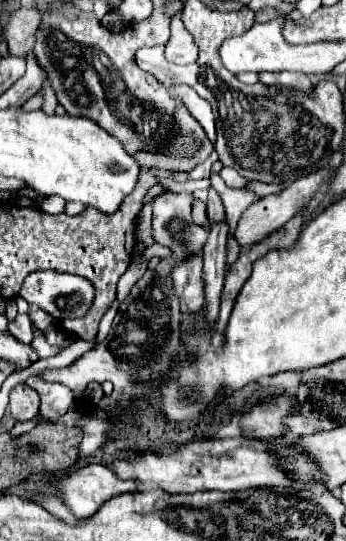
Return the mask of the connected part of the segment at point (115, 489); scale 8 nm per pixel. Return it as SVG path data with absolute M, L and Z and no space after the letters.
M88 465L88 467L84 467L84 469L78 469L78 471L74 471L74 473L68 473L64 479L52 481L52 483L60 489L60 497L62 497L64 505L66 505L78 519L92 517L110 497L138 491L138 481L122 481L122 479L120 479L112 469L108 469L106 465Z

